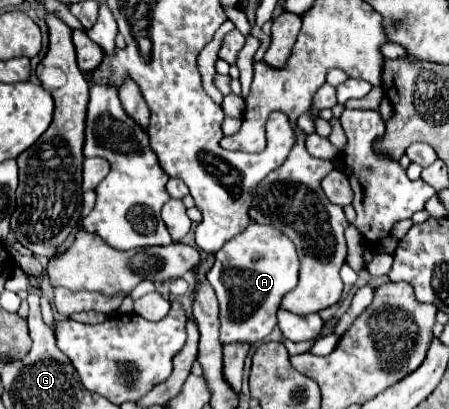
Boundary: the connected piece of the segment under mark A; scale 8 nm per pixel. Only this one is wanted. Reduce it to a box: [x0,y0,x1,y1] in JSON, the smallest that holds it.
[207,223,299,343]

